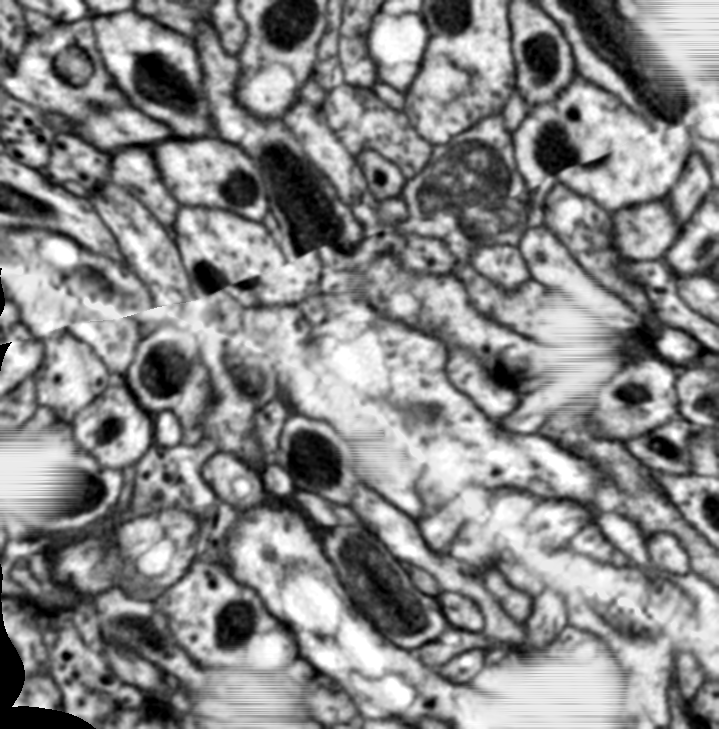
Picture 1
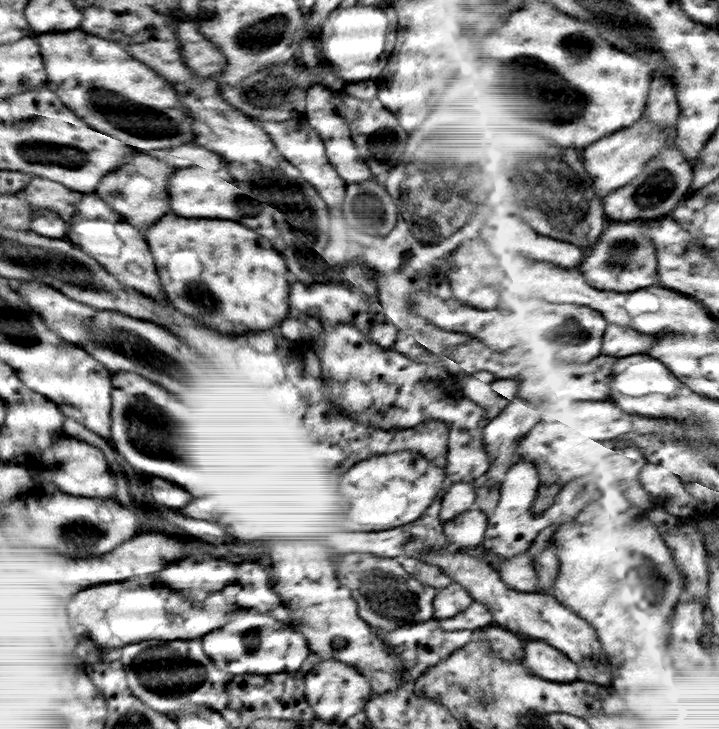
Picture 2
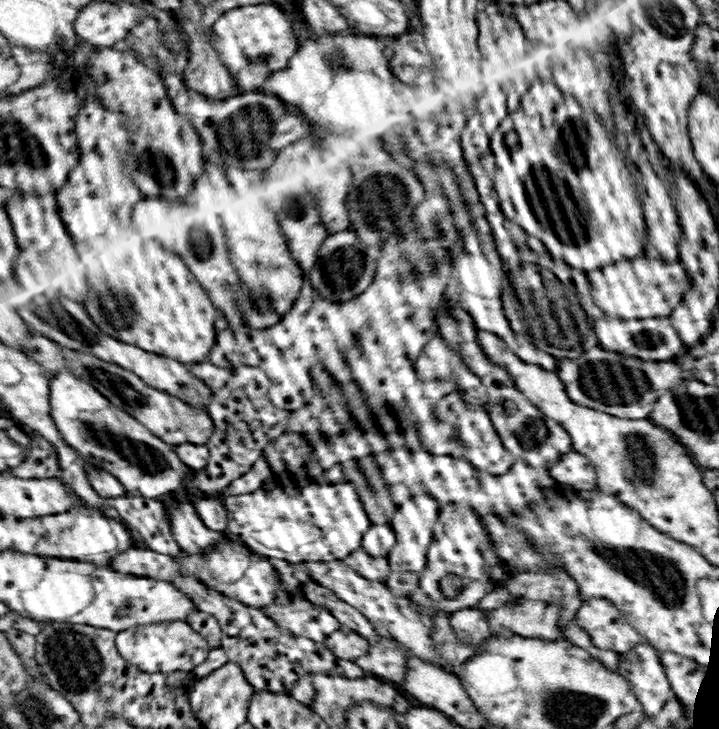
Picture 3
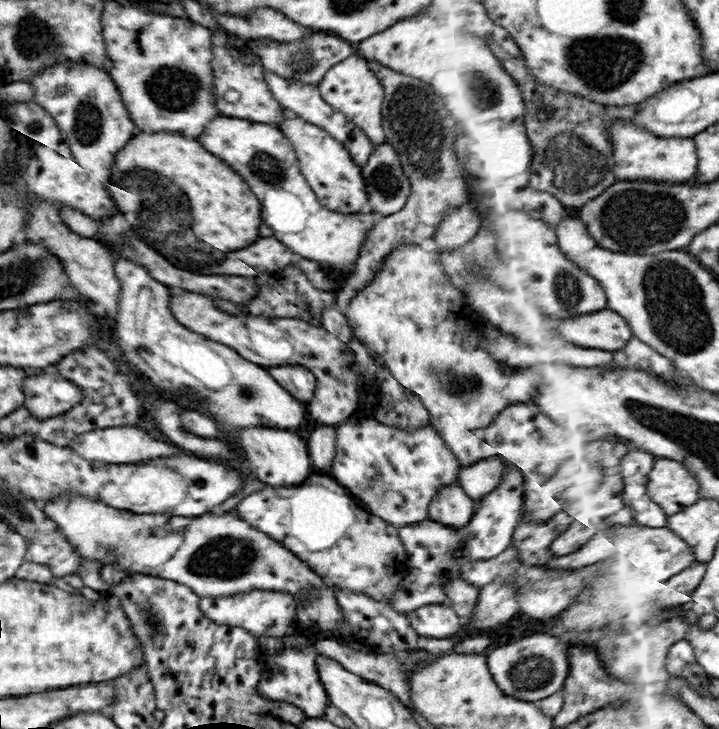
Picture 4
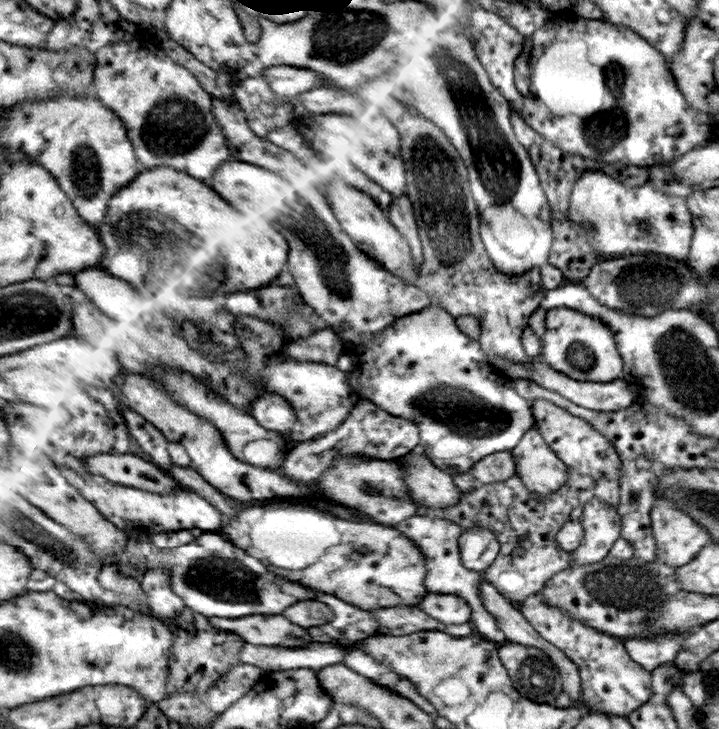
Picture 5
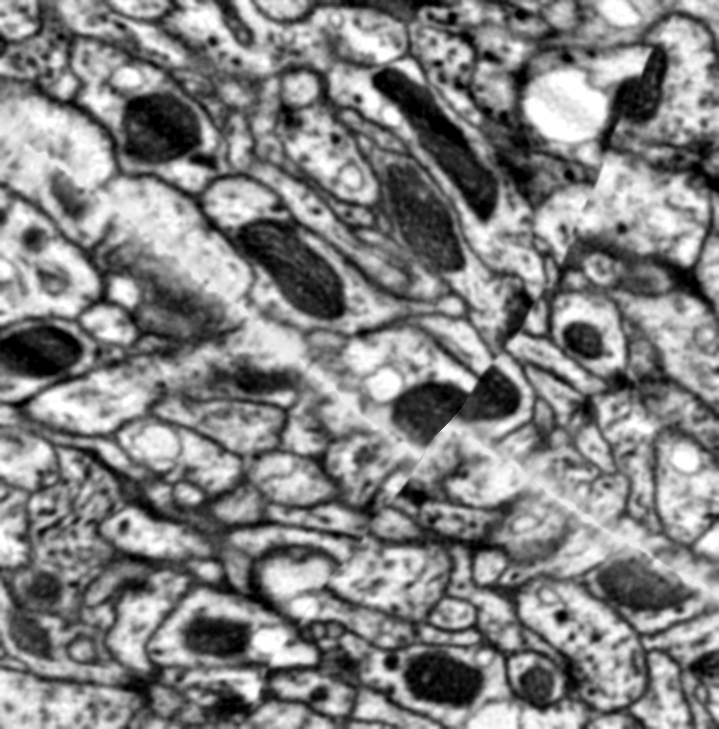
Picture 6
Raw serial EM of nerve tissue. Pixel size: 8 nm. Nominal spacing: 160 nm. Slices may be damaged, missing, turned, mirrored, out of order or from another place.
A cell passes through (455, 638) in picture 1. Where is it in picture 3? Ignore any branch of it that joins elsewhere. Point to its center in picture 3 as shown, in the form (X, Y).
(388, 663)

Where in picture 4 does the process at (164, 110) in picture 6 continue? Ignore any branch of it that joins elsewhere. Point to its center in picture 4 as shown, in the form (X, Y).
(161, 64)

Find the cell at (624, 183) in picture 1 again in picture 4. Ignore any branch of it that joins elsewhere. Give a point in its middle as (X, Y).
(595, 26)

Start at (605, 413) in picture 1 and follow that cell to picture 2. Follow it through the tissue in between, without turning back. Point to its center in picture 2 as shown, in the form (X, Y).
(573, 332)

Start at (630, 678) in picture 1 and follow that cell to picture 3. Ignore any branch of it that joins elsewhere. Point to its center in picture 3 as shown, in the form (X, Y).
(544, 693)

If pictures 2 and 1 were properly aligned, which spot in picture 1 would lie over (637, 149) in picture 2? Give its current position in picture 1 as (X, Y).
(685, 206)

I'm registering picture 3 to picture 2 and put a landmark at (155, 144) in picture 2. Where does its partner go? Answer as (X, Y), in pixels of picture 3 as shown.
(139, 188)

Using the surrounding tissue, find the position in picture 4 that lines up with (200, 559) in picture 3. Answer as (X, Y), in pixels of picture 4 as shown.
(294, 511)

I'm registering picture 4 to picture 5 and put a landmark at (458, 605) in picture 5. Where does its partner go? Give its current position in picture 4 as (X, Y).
(447, 613)

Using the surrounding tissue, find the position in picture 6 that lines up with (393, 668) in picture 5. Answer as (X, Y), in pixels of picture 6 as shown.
(396, 688)

